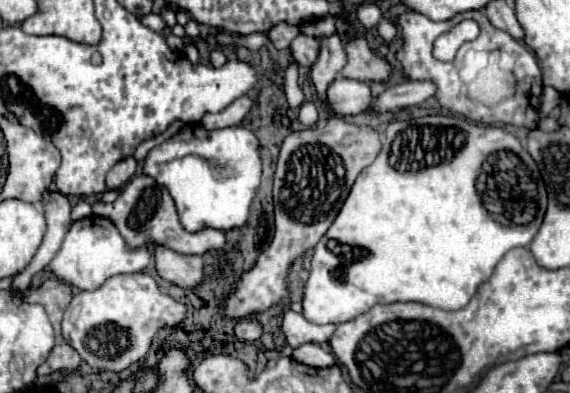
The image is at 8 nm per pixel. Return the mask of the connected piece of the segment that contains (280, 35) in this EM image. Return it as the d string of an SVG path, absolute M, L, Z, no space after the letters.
M279 23L267 35L269 35L269 39L273 41L273 45L277 49L287 49L291 45L291 41L299 35L299 27L287 25L287 23Z

